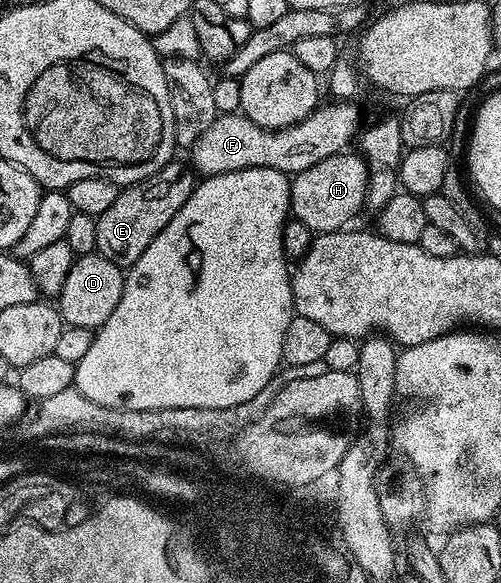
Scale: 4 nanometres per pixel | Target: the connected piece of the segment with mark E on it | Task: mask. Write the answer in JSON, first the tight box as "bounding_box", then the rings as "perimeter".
{"bounding_box":[96,161,196,269],"perimeter":[[[171,161],[165,163],[152,177],[139,183],[123,186],[118,192],[116,201],[104,209],[104,213],[96,216],[96,251],[97,254],[108,257],[123,269],[131,265],[152,245],[152,241],[176,217],[176,213],[188,201],[196,186],[196,175],[185,162]]]}

